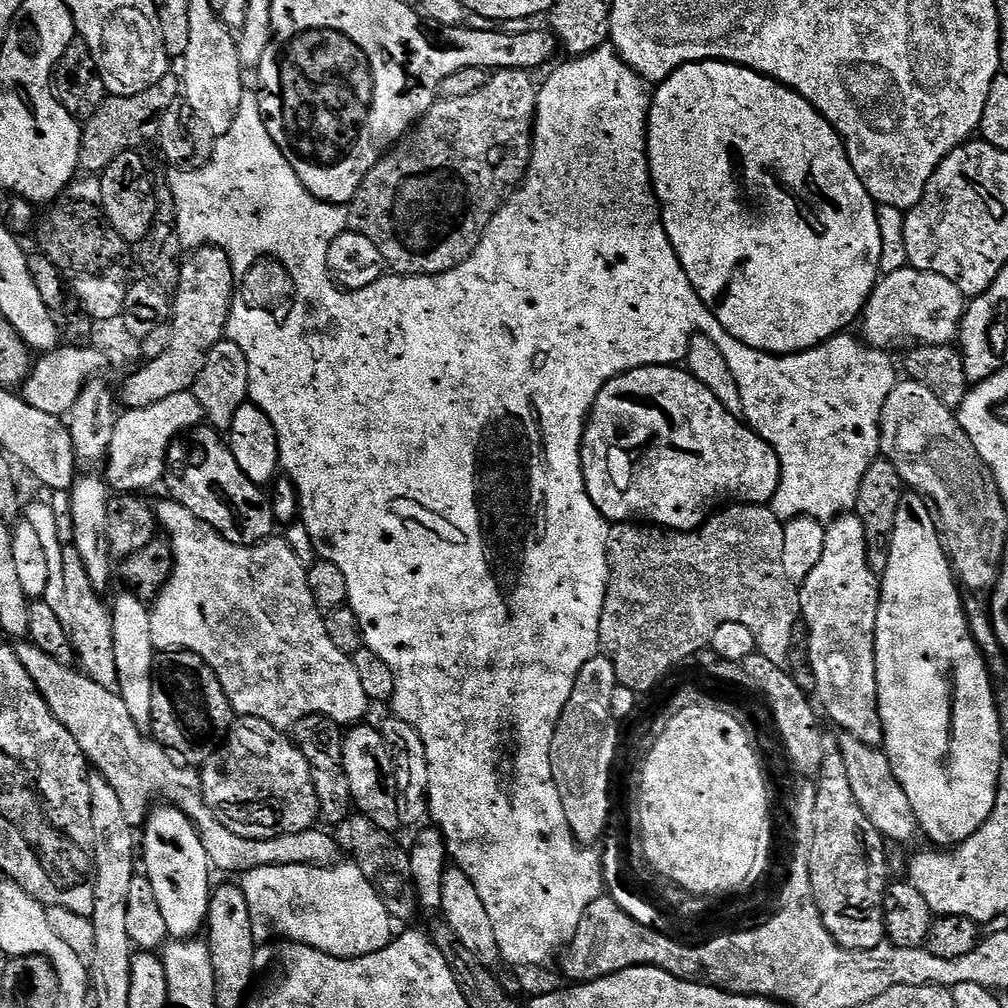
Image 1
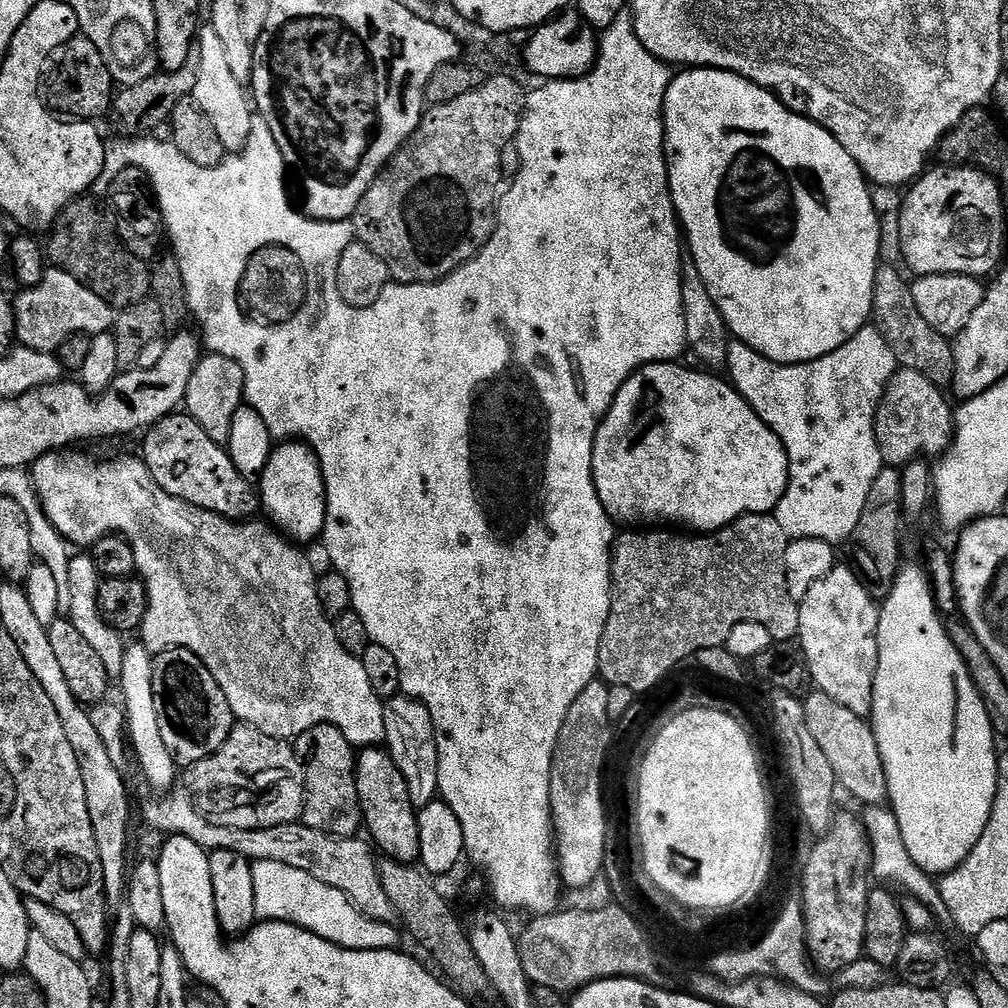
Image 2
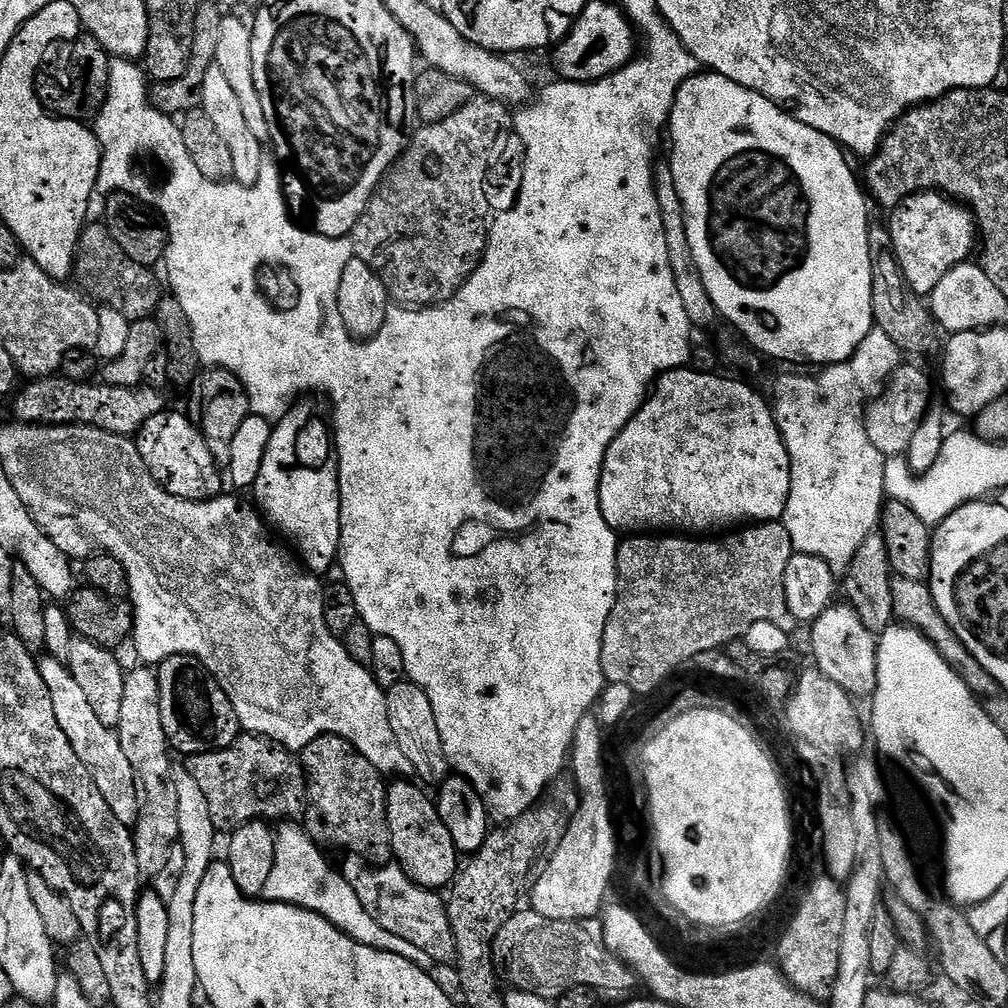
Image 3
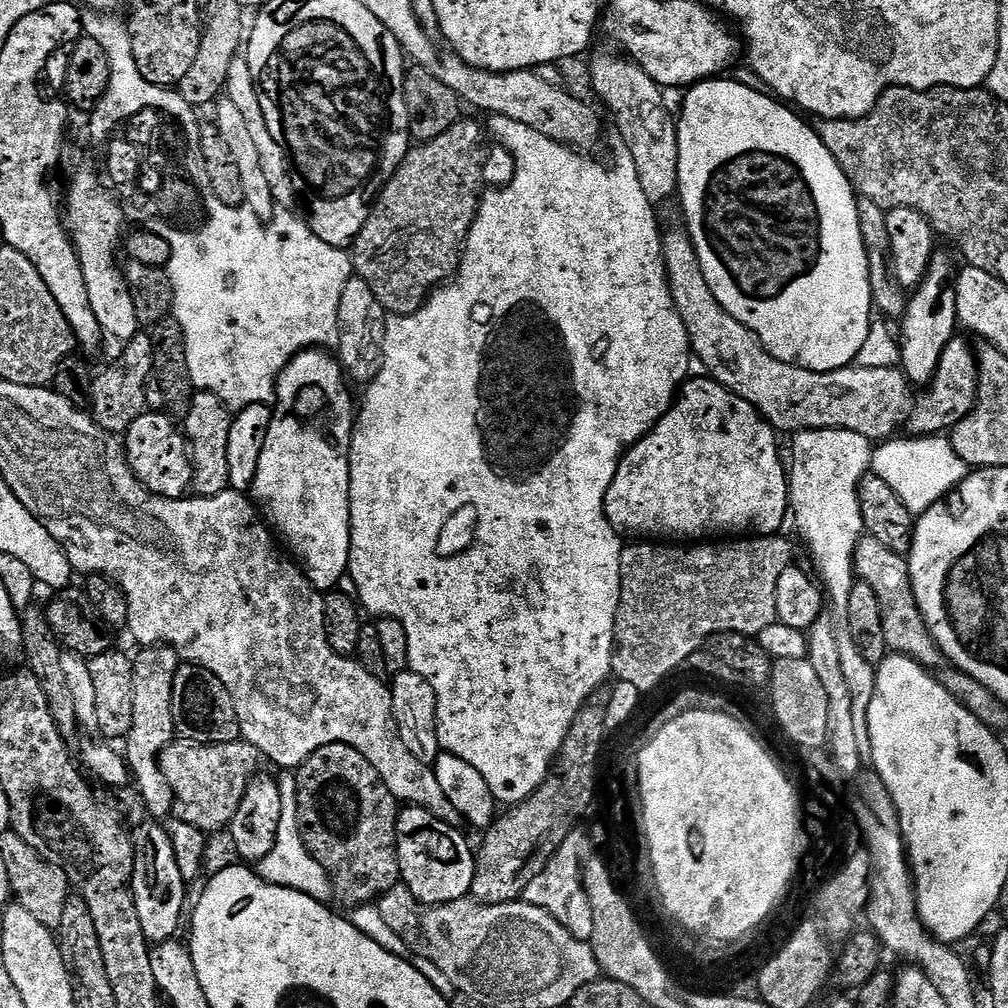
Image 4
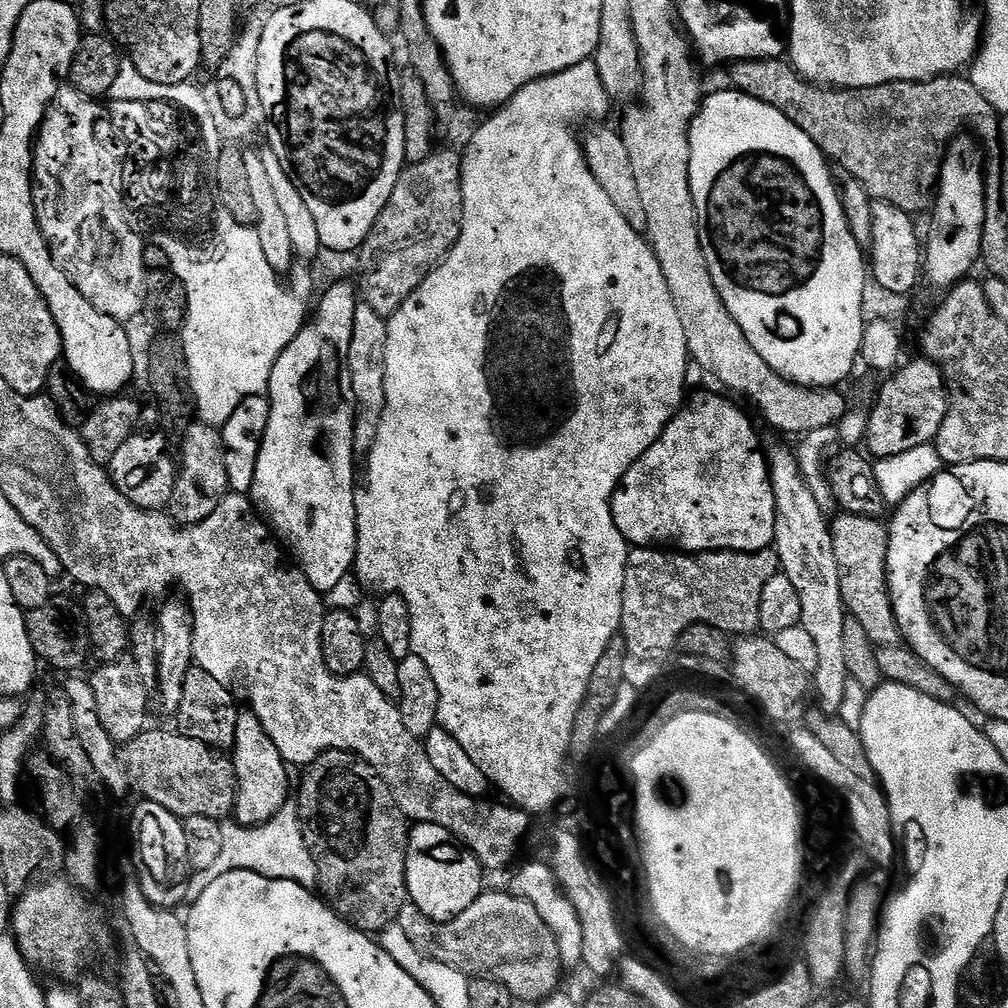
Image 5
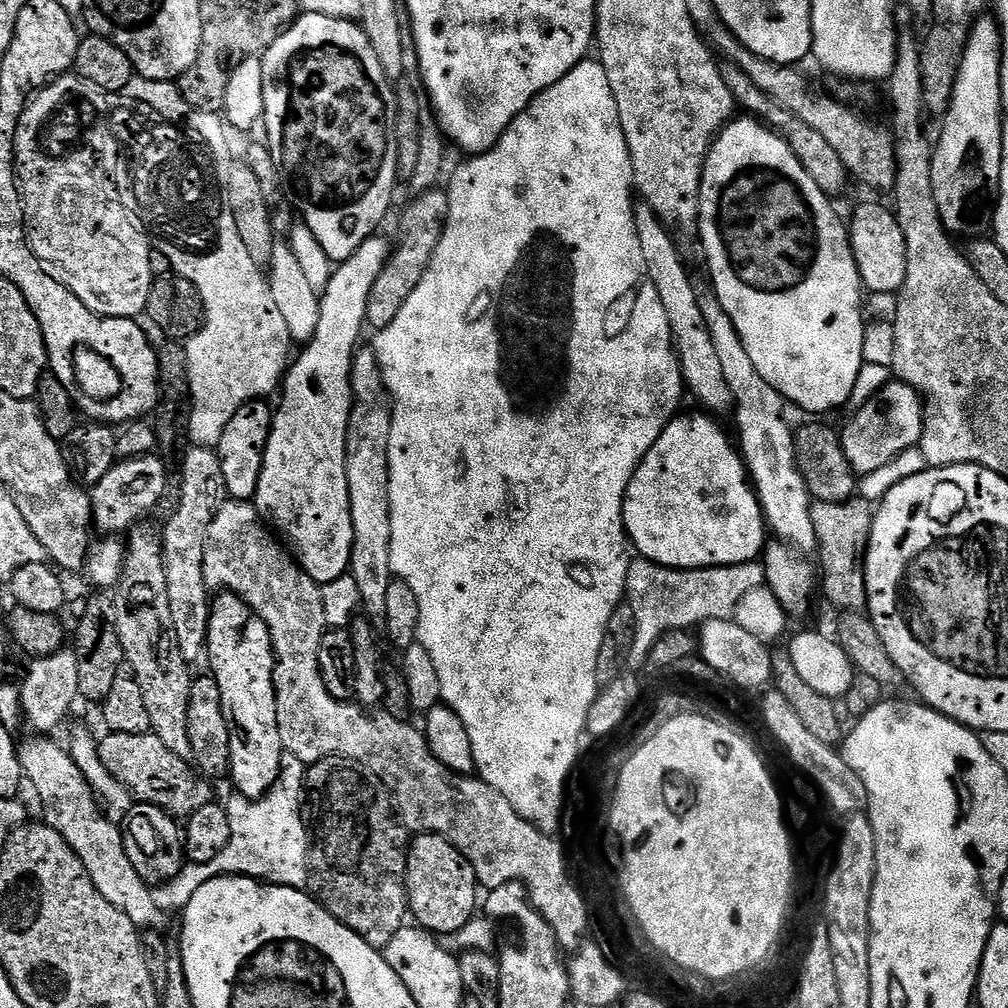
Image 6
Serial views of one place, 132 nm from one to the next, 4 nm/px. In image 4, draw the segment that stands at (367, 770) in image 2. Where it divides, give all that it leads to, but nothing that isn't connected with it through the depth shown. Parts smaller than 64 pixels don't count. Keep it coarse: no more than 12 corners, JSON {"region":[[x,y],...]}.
{"region":[[424,808],[396,818],[403,887],[421,904],[471,893],[476,858]]}

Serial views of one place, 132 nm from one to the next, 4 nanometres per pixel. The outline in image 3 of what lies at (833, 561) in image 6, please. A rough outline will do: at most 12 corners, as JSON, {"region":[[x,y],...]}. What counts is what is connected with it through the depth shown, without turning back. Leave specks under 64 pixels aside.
{"region":[[896,576],[894,617],[918,629],[976,697],[997,695],[925,581]]}

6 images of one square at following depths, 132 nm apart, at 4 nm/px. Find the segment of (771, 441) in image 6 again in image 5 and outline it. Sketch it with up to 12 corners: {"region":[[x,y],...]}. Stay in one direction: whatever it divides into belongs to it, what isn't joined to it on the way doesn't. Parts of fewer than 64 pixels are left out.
{"region":[[790,447],[767,453],[782,575],[818,649],[814,696],[846,698],[844,603],[825,509]]}

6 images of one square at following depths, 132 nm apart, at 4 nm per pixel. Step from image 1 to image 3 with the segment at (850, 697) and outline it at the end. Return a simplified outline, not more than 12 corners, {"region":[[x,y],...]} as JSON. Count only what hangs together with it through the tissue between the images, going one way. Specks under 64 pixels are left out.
{"region":[[847,602],[811,621],[815,667],[853,698],[876,690],[877,633]]}

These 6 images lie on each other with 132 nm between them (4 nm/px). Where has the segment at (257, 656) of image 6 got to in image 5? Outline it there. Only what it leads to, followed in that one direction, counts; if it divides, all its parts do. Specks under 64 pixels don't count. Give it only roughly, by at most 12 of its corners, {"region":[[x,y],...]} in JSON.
{"region":[[251,711],[239,713],[235,823],[289,803],[290,768]]}

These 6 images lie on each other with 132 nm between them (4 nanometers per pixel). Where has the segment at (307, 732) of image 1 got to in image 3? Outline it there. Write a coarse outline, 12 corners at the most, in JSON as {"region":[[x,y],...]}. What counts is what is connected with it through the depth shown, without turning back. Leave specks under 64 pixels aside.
{"region":[[349,740],[299,753],[302,824],[376,866],[393,859],[385,777]]}

